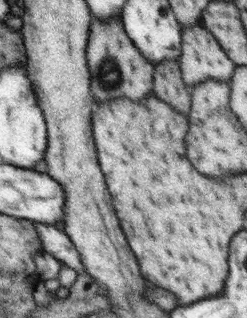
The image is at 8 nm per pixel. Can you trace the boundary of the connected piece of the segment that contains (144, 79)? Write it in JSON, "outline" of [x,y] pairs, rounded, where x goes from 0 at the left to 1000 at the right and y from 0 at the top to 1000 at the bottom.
{"outline":[[[478,53],[437,66],[381,60],[364,69],[364,113],[340,164],[364,236],[360,277],[389,321],[486,302],[510,302],[526,314],[575,314],[591,296],[607,296],[619,270],[615,201],[538,145],[534,126],[506,107],[502,75]]]}

